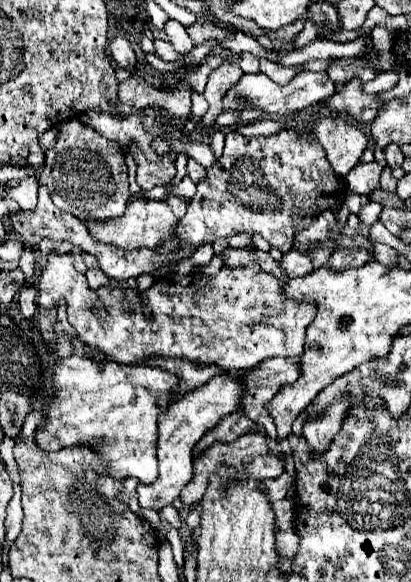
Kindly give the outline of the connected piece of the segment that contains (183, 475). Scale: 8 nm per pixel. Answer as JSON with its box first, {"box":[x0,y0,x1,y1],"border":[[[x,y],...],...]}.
{"box":[137,372,247,510],"border":[[[223,372],[205,382],[203,386],[187,392],[185,396],[177,398],[167,414],[159,416],[159,442],[157,442],[157,458],[159,458],[159,478],[151,486],[139,486],[137,496],[139,504],[143,508],[159,510],[163,506],[169,506],[181,490],[187,486],[187,482],[193,478],[193,448],[195,444],[213,430],[225,416],[241,410],[241,400],[245,396],[247,384],[245,372]]]}

